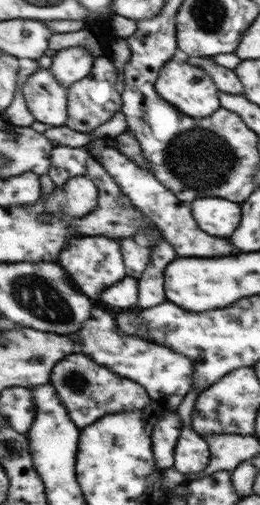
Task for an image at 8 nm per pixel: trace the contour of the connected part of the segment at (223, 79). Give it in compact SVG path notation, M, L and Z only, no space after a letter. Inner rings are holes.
M178 50L174 54L174 59L183 59L185 62L202 68L212 78L220 93L243 95L242 84L234 71L217 66L210 58L188 57L184 52Z

